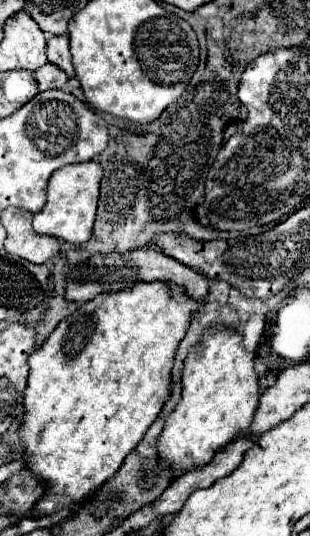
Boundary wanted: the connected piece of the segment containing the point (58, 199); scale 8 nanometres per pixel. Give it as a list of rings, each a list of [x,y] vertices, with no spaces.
[[[96,160],[82,164],[68,164],[56,170],[48,180],[44,208],[34,214],[34,230],[38,234],[54,236],[70,244],[86,242],[92,234],[92,222],[96,216],[100,194],[100,180],[102,180],[102,164]]]

